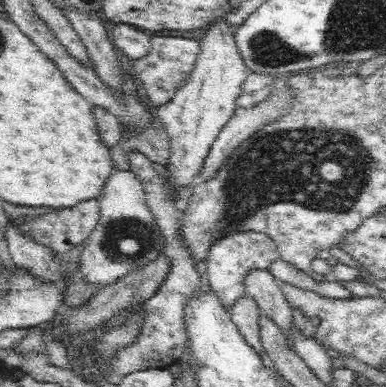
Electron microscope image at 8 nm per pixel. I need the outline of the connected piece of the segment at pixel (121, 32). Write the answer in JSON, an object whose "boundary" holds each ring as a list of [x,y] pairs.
{"boundary":[[[116,24],[110,38],[116,50],[130,61],[142,59],[151,49],[151,37],[147,32],[129,24]]]}

